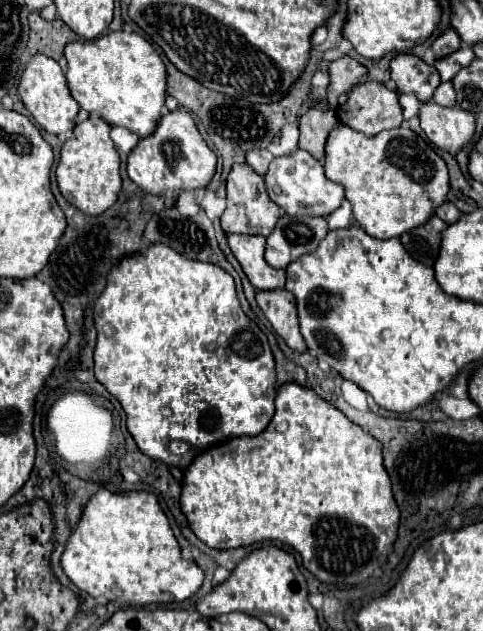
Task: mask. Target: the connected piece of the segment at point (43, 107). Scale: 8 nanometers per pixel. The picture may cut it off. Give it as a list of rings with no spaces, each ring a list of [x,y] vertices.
[[[43,53],[35,55],[29,63],[27,69],[23,73],[23,79],[19,83],[19,97],[25,103],[25,107],[29,109],[29,113],[35,117],[35,121],[53,135],[69,135],[75,127],[75,117],[79,113],[79,103],[73,99],[69,87],[67,87],[67,79],[63,69],[59,67],[59,63]]]

